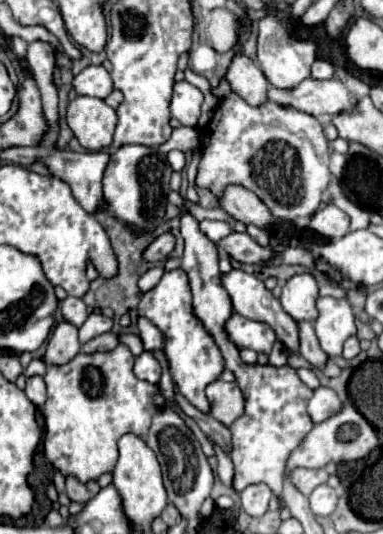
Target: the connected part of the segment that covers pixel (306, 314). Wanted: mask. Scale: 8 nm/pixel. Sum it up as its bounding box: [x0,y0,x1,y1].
[281,274,317,322]

